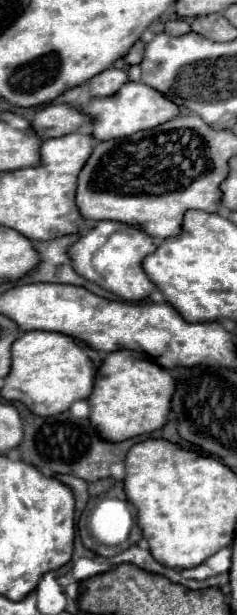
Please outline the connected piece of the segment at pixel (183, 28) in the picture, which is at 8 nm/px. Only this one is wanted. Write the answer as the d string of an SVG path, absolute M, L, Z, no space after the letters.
M178 19L178 21L166 21L166 33L172 35L172 37L180 37L180 35L186 35L190 33L190 23L184 21L184 19Z

